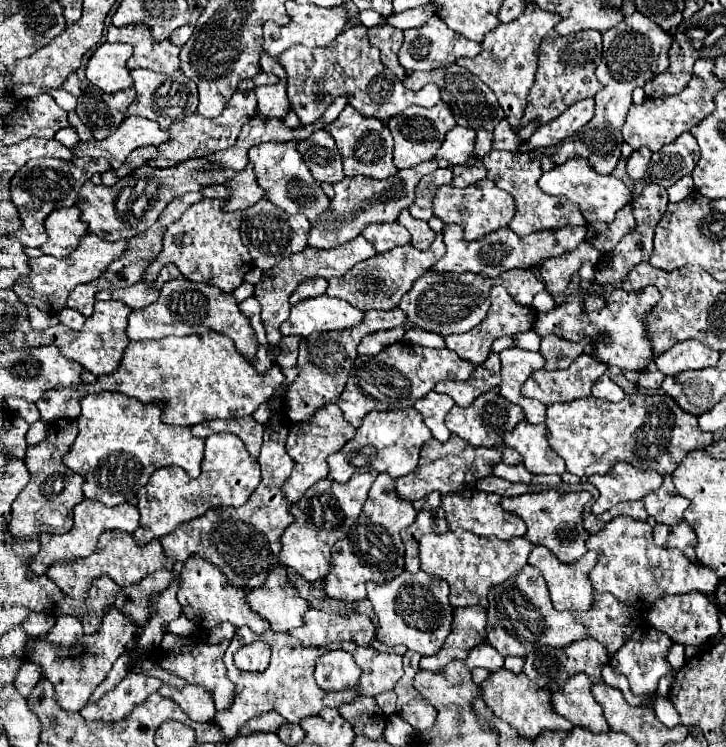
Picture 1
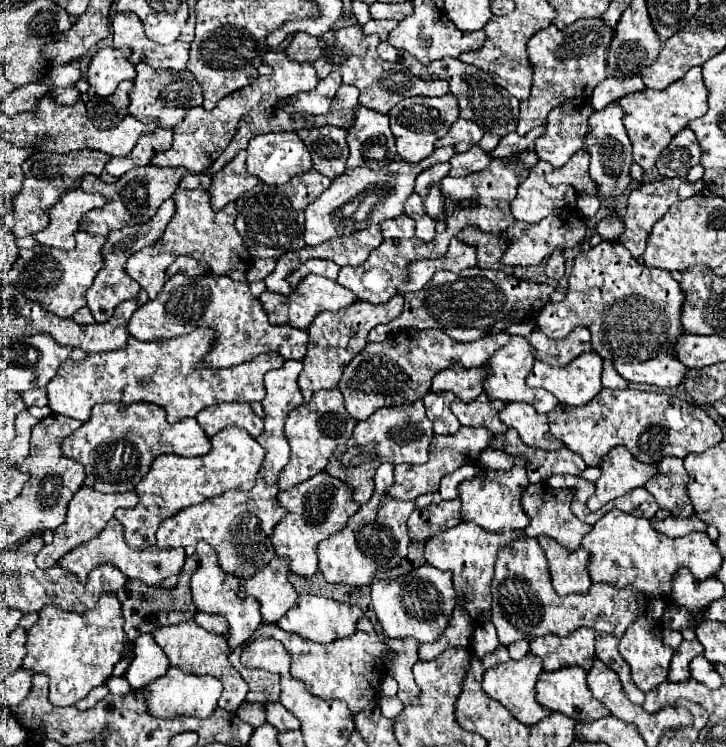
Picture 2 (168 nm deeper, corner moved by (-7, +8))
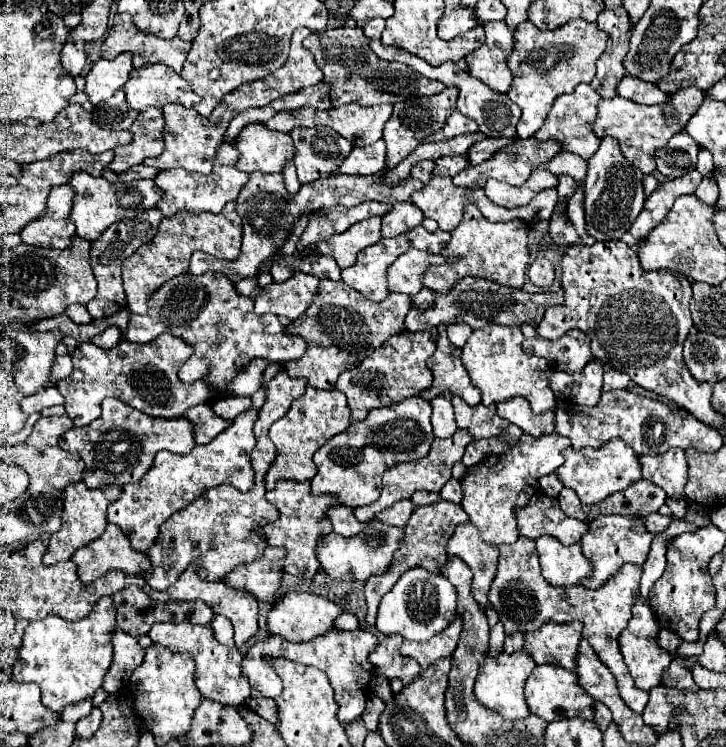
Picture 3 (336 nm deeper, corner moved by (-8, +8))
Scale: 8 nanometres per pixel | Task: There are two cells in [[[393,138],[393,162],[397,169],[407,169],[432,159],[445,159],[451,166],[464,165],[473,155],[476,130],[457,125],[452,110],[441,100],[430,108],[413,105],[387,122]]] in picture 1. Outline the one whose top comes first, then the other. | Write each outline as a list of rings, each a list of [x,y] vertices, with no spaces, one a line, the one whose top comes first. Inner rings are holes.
[[[443,100],[430,108],[413,105],[396,114],[387,122],[387,129],[393,138],[393,162],[396,168],[407,169],[435,159],[442,141],[456,124],[451,108]]]
[[[456,124],[442,141],[435,159],[445,159],[450,167],[467,164],[473,155],[476,132],[475,129]]]

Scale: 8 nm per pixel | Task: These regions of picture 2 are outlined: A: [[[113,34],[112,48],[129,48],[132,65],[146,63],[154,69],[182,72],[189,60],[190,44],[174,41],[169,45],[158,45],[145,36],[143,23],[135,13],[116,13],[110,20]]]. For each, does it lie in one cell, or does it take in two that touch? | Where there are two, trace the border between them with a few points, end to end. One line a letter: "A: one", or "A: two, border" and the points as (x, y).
A: one

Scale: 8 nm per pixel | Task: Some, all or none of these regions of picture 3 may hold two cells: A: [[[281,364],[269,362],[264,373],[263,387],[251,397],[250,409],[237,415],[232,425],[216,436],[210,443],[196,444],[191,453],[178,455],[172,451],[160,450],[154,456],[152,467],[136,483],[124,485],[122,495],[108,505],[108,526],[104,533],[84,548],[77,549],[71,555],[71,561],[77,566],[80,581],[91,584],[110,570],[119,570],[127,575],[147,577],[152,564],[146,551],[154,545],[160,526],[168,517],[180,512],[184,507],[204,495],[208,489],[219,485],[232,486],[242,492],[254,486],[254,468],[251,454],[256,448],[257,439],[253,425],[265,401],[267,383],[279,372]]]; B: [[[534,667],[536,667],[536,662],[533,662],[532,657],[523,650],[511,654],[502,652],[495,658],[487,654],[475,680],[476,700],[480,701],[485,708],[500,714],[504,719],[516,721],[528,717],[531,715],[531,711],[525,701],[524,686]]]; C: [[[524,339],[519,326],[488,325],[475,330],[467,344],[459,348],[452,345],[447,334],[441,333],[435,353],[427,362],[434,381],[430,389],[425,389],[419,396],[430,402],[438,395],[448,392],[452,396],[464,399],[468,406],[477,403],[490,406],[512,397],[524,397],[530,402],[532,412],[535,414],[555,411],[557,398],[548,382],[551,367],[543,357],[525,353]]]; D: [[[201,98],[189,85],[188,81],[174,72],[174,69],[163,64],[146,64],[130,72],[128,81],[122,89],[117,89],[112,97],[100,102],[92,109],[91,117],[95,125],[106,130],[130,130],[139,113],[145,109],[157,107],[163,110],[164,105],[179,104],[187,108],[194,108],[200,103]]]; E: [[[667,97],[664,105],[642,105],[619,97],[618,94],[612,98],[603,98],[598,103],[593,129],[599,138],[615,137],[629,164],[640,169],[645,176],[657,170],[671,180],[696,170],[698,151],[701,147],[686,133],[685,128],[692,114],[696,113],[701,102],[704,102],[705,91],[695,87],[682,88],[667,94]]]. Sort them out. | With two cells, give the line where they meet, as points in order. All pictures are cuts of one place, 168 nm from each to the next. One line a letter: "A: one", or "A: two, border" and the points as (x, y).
A: two, border (109, 524), (115, 524), (123, 532), (129, 545), (134, 550), (145, 553)
B: one
C: two, border (461, 348), (460, 360), (467, 370), (471, 382), (479, 390), (481, 402)
D: two, border (123, 87), (126, 102), (139, 112)
E: two, border (684, 131), (680, 130), (663, 147), (655, 152), (656, 169)

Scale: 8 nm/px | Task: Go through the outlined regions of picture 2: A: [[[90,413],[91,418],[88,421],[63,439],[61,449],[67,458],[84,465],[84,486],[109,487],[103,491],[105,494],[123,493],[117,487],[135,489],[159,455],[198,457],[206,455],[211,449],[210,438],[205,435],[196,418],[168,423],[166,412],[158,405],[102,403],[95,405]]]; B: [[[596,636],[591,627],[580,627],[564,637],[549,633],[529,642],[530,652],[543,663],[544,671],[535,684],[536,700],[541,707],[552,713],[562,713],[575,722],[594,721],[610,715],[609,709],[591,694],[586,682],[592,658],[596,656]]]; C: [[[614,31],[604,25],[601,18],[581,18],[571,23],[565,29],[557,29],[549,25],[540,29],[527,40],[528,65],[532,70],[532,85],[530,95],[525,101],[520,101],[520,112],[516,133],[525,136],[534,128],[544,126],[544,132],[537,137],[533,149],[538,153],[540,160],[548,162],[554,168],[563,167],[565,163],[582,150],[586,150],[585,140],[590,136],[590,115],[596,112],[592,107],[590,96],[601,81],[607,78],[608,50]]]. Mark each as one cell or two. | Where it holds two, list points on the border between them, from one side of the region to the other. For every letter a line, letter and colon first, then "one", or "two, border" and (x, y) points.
A: one
B: two, border (544, 671), (567, 665), (578, 665), (586, 672)
C: two, border (589, 96), (581, 95), (567, 98), (547, 114), (543, 122), (544, 125)

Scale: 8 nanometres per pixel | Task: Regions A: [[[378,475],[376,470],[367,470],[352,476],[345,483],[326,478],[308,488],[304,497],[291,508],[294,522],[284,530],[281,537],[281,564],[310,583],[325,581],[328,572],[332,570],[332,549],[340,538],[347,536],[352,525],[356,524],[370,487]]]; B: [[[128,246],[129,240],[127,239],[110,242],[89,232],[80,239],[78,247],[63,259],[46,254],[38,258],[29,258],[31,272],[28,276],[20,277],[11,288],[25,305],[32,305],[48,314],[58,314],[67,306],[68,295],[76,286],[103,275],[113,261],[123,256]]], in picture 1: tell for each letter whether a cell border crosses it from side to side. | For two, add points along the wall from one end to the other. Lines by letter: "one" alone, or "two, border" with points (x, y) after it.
A: one
B: one

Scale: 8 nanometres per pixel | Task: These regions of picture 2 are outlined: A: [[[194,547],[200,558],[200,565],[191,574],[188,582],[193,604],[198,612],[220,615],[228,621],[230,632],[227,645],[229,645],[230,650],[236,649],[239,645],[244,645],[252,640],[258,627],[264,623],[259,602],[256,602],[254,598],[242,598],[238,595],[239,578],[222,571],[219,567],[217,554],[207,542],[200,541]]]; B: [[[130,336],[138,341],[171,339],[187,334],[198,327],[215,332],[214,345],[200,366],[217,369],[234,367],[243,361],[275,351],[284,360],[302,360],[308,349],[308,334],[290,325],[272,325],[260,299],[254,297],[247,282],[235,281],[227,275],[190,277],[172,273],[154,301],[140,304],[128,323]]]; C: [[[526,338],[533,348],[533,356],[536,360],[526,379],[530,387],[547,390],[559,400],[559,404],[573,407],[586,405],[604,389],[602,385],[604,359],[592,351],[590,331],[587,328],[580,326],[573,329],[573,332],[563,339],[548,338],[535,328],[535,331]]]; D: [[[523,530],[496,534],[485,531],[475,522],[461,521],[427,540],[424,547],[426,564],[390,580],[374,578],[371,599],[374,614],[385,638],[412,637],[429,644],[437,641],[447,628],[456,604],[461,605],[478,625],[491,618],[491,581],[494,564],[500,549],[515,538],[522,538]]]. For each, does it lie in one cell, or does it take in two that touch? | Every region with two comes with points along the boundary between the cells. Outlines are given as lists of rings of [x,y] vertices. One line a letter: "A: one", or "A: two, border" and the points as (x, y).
A: one
B: one
C: two, border (591, 351), (582, 352), (564, 366), (555, 366), (547, 362), (536, 361)
D: two, border (426, 564), (432, 564), (440, 569), (447, 569), (451, 573), (456, 603)

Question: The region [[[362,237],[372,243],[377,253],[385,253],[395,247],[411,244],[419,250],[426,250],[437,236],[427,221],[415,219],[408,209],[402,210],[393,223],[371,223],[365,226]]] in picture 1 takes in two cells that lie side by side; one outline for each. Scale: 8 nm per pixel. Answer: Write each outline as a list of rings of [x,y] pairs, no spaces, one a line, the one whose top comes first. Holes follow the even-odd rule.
[[[408,209],[402,210],[400,216],[397,217],[397,223],[408,229],[408,232],[411,233],[411,245],[419,250],[426,250],[432,246],[437,236],[427,221],[415,219],[410,215]]]
[[[397,221],[371,223],[365,226],[361,235],[372,243],[377,253],[385,253],[395,247],[411,244],[411,233]]]

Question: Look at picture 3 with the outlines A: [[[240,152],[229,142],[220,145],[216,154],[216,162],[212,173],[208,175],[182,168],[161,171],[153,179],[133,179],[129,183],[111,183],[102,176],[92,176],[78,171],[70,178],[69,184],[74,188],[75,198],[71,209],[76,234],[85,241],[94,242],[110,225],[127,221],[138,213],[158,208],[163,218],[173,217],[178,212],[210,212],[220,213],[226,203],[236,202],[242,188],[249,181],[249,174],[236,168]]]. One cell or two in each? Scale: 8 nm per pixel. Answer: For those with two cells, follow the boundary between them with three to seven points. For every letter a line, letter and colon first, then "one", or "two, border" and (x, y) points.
A: two, border (155, 180), (155, 184), (163, 193), (159, 198), (157, 207)

